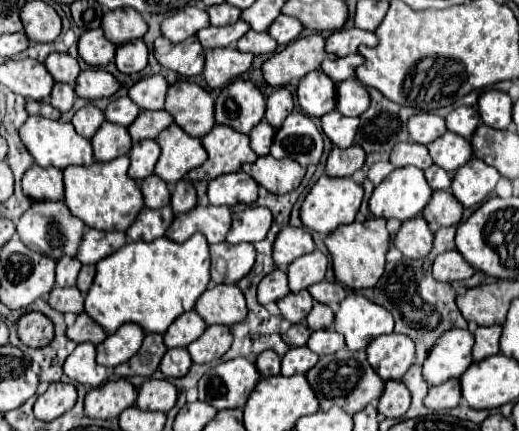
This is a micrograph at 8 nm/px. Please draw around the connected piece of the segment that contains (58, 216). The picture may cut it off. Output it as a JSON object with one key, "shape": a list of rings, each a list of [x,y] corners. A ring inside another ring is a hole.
{"shape":[[[49,200],[33,202],[29,210],[25,210],[17,222],[17,234],[21,242],[29,250],[51,256],[53,260],[59,260],[63,256],[77,256],[77,250],[83,240],[83,232],[85,232],[85,224],[77,216],[71,214],[71,210],[67,208],[63,200],[61,202],[49,202]]]}

